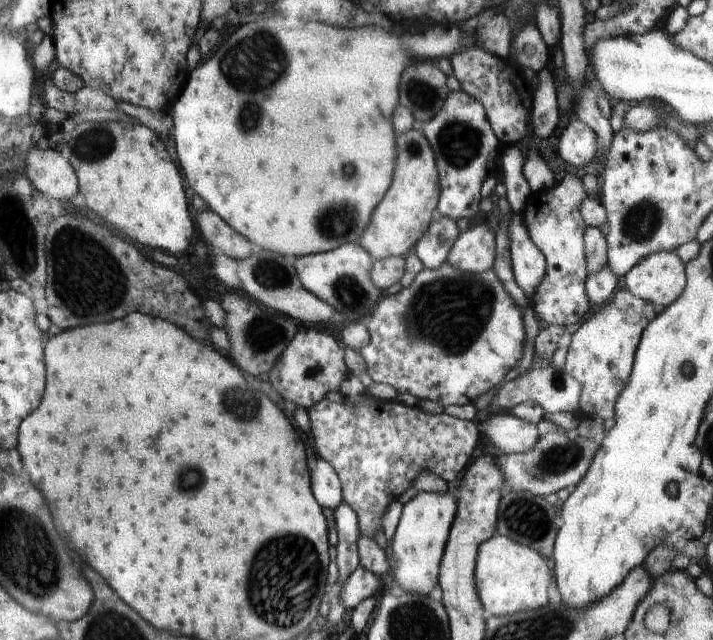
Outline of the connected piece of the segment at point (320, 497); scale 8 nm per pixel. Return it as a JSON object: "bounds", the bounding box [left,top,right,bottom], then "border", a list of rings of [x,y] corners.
{"bounds":[311,456,343,510],"border":[[[320,456],[316,460],[316,468],[311,472],[314,498],[322,508],[334,510],[343,501],[340,479],[328,461]]]}

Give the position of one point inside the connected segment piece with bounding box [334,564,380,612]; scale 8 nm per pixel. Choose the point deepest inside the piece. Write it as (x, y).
(361, 584)

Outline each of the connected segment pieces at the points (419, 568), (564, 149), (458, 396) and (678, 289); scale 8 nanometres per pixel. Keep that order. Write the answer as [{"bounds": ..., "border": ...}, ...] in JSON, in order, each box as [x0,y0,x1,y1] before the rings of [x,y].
[{"bounds":[390,491,457,597],"border":[[[420,491],[416,497],[403,505],[390,552],[392,552],[393,578],[406,593],[429,597],[428,594],[439,583],[439,568],[456,509],[457,502],[448,492],[438,494]]]},{"bounds":[557,118,597,168],"border":[[[579,118],[563,124],[557,135],[560,156],[574,168],[582,168],[595,158],[597,136]]]},{"bounds":[359,261,525,408],"border":[[[446,261],[435,269],[424,268],[415,276],[410,286],[401,289],[397,294],[389,295],[386,298],[380,297],[372,316],[363,322],[370,333],[371,339],[359,353],[365,362],[365,372],[368,373],[373,382],[390,384],[401,397],[410,396],[412,399],[432,400],[432,402],[438,402],[444,408],[451,404],[474,404],[481,394],[497,387],[502,382],[504,376],[506,376],[506,373],[511,368],[514,368],[518,360],[520,360],[522,343],[525,339],[523,315],[522,311],[506,294],[502,283],[497,279],[496,273],[492,269],[479,273],[469,273],[453,267]]]},{"bounds":[624,251,685,309],"border":[[[675,251],[655,252],[637,262],[624,275],[624,282],[630,294],[663,309],[684,290],[685,264]]]}]

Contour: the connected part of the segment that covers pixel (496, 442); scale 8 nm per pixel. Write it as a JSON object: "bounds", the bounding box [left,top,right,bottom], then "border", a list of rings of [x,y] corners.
{"bounds":[483,413,540,455],"border":[[[508,413],[490,414],[483,426],[487,442],[504,455],[529,453],[540,438],[537,425]]]}

